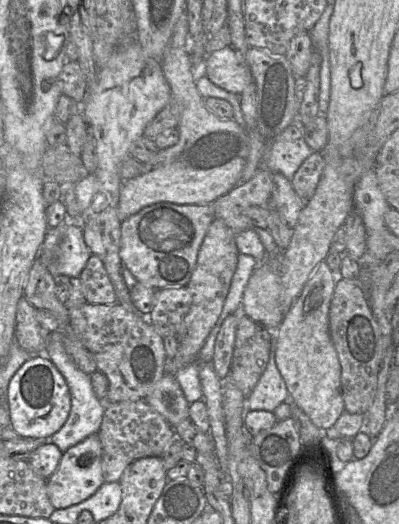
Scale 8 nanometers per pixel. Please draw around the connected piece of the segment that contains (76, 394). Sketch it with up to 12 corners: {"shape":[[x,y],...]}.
{"shape":[[61,329],[48,333],[44,354],[71,395],[69,416],[43,440],[64,453],[98,434],[106,404],[66,352]]}

